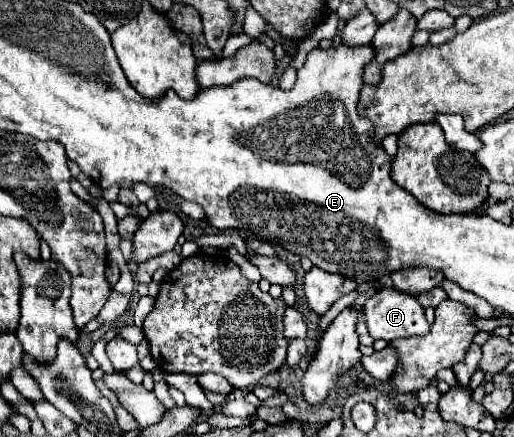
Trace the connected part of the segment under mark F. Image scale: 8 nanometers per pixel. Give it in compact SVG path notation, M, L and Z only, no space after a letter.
M381 288L371 296L363 308L365 322L373 340L397 340L409 336L423 336L429 332L425 310L415 296L395 292L395 288Z

